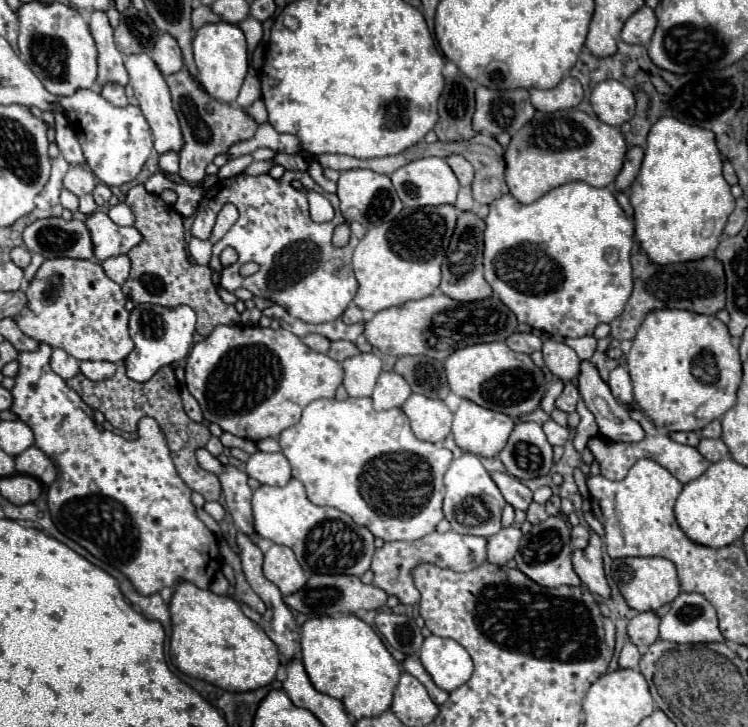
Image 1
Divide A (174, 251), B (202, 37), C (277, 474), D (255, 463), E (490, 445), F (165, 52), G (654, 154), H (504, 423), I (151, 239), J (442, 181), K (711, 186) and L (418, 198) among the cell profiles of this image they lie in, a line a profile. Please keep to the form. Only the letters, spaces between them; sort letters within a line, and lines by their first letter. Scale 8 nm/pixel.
A I
B
C D
E H
F
G K
J L

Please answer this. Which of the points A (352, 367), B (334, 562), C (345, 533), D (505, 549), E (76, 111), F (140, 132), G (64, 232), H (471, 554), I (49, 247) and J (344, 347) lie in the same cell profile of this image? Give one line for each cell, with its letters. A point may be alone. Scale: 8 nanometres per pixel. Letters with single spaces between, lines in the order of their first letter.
A
B C
D
E F
G I
H
J

